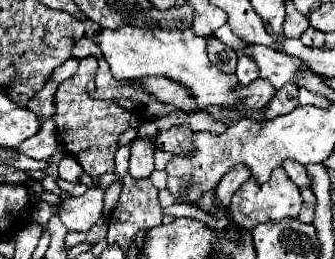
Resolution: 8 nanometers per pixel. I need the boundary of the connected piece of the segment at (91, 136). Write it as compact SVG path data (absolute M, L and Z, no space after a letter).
M95 57L81 59L77 73L59 85L55 93L57 111L53 115L57 133L59 133L59 141L63 143L69 155L77 157L83 171L93 179L93 185L97 185L105 173L115 171L113 157L115 157L115 151L119 149L119 143L115 139L131 127L129 123L133 117L129 109L123 109L115 101L95 101L89 97L87 85L95 79L95 75L97 75L97 59Z

